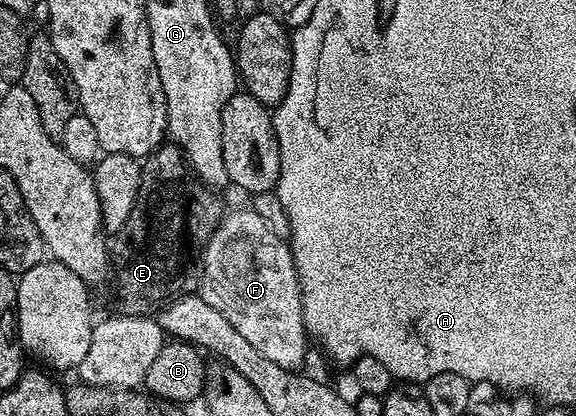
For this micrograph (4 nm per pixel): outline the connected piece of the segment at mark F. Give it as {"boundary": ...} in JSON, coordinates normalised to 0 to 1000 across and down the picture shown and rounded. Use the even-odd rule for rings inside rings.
{"boundary":[[[438,500],[408,505],[396,512],[380,546],[370,558],[349,613],[349,714],[361,731],[377,740],[453,856],[474,865],[474,875],[488,875],[488,885],[517,892],[519,877],[533,861],[533,822],[536,805],[526,776],[526,724],[512,627],[505,613],[500,575],[481,567]]]}

